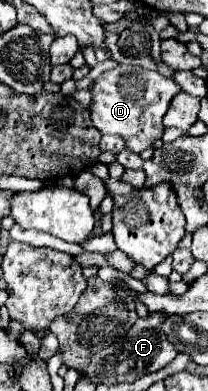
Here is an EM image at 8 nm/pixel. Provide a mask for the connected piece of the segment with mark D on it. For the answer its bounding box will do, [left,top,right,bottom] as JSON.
[91,64,181,152]

